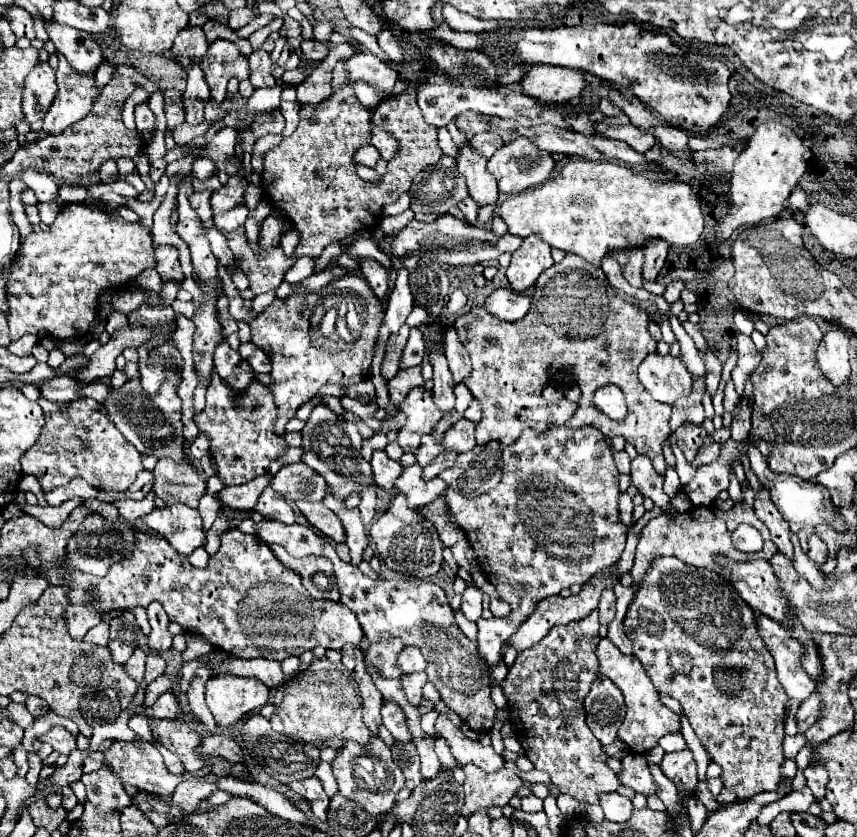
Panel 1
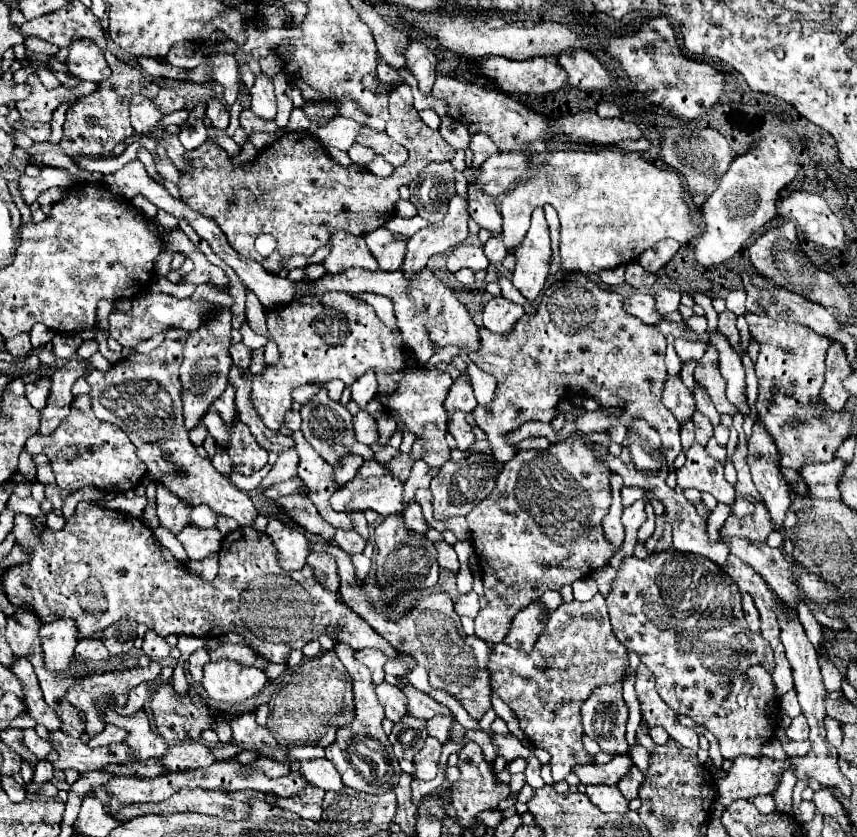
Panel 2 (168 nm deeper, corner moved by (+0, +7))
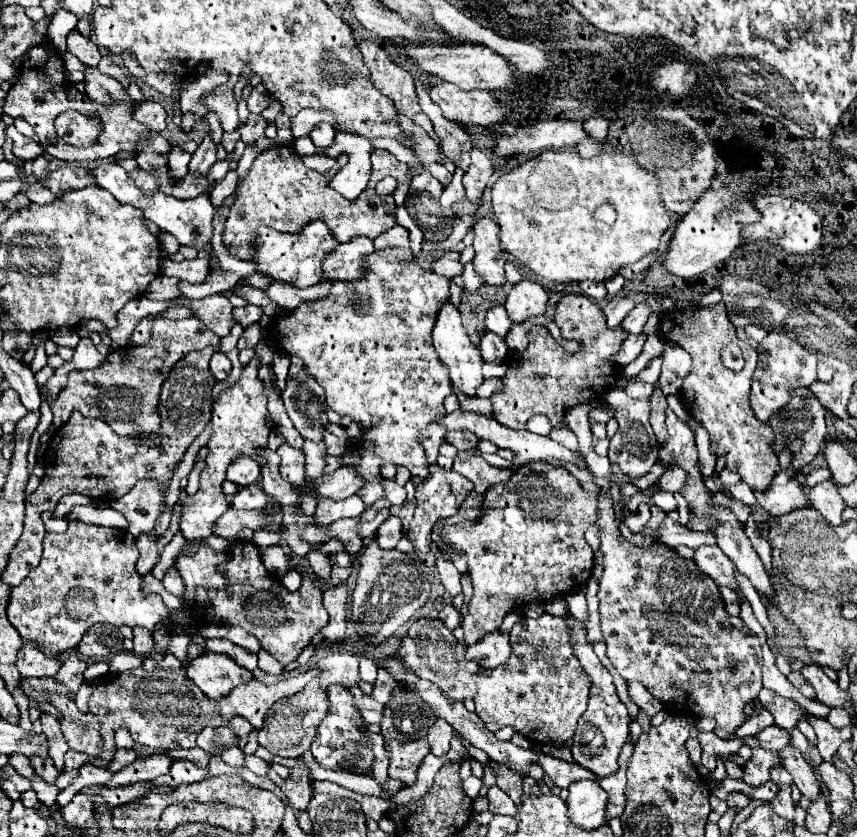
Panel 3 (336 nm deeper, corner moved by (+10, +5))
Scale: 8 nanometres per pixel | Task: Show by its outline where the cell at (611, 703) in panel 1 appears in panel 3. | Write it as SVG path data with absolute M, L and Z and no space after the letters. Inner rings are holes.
M568 619L568 623L574 629L574 643L576 643L576 657L586 657L582 661L584 669L588 671L588 675L592 677L592 687L590 687L590 701L586 711L582 713L582 717L578 719L576 725L576 733L574 733L574 747L572 747L572 755L576 759L578 765L594 771L598 777L606 777L610 773L614 773L618 769L616 759L620 755L622 745L628 739L628 725L630 725L630 717L628 717L628 709L620 703L614 683L612 683L612 675L608 673L608 669L600 663L600 659L596 657L596 653L592 651L592 645L586 643L584 637L584 627L580 621L576 619Z

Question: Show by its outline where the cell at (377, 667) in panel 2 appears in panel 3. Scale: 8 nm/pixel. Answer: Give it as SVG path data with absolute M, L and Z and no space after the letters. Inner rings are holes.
M334 651L334 653L328 653L324 659L320 659L320 663L310 671L296 669L296 671L292 671L290 677L286 677L278 683L272 683L272 685L264 685L264 683L258 683L258 681L252 679L250 683L240 685L238 689L232 689L232 693L228 697L220 699L220 701L208 699L186 677L184 669L178 669L178 671L174 671L174 669L154 669L152 673L146 673L138 667L138 669L122 673L122 675L106 675L92 685L94 693L92 693L90 703L88 703L90 711L96 713L102 721L100 733L102 733L102 739L104 739L104 751L100 755L100 761L94 759L94 757L88 757L88 755L80 757L80 753L66 753L66 769L64 769L66 773L60 775L60 779L68 779L68 781L74 779L78 767L84 765L86 761L92 761L92 763L104 767L116 751L114 731L120 725L126 725L132 739L140 745L146 745L146 747L152 747L152 749L158 749L158 751L190 749L190 747L196 745L196 735L216 719L218 719L218 723L226 725L232 717L240 715L246 721L250 721L254 729L260 729L262 723L264 723L264 715L270 711L272 703L304 689L304 685L316 675L316 671L324 671L322 677L320 677L322 687L328 687L332 683L338 683L338 685L344 685L344 687L356 685L360 681L358 661L360 661L358 655Z

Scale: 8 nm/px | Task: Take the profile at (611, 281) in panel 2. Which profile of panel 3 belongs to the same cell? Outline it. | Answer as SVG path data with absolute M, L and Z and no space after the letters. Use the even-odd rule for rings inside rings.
M582 281L580 283L580 289L584 295L596 299L596 301L602 301L608 297L608 291L606 291L606 285L602 281Z

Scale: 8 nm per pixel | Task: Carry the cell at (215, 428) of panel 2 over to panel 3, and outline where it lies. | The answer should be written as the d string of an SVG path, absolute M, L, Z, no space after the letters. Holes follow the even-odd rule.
M242 455L242 457L236 457L236 461L228 467L226 479L230 479L232 483L240 487L246 487L246 485L256 483L258 475L260 475L260 465L252 457Z

